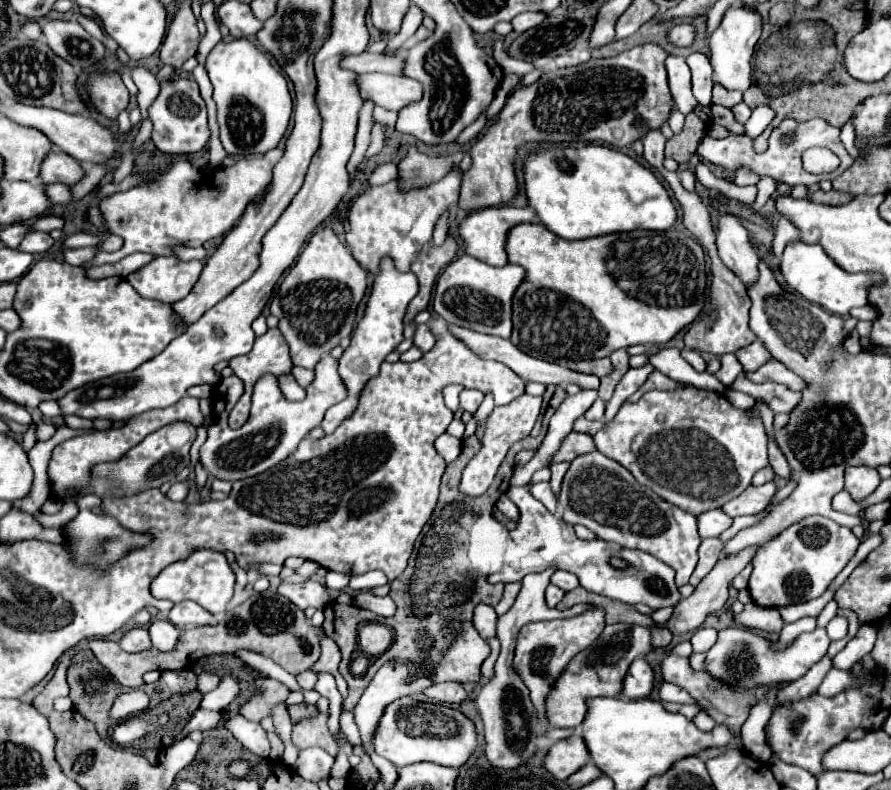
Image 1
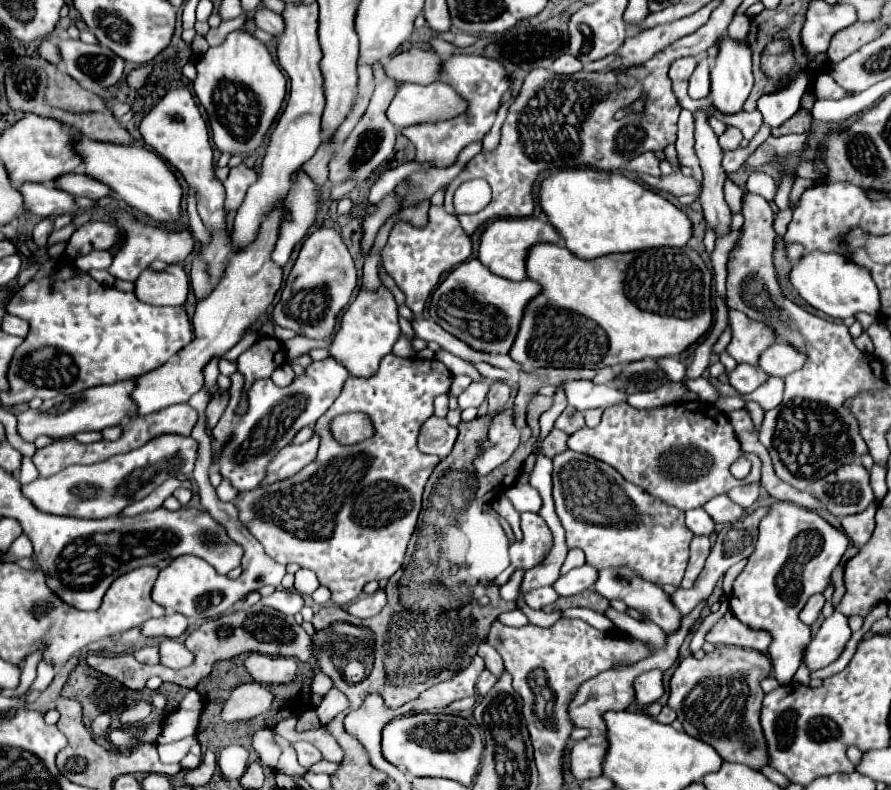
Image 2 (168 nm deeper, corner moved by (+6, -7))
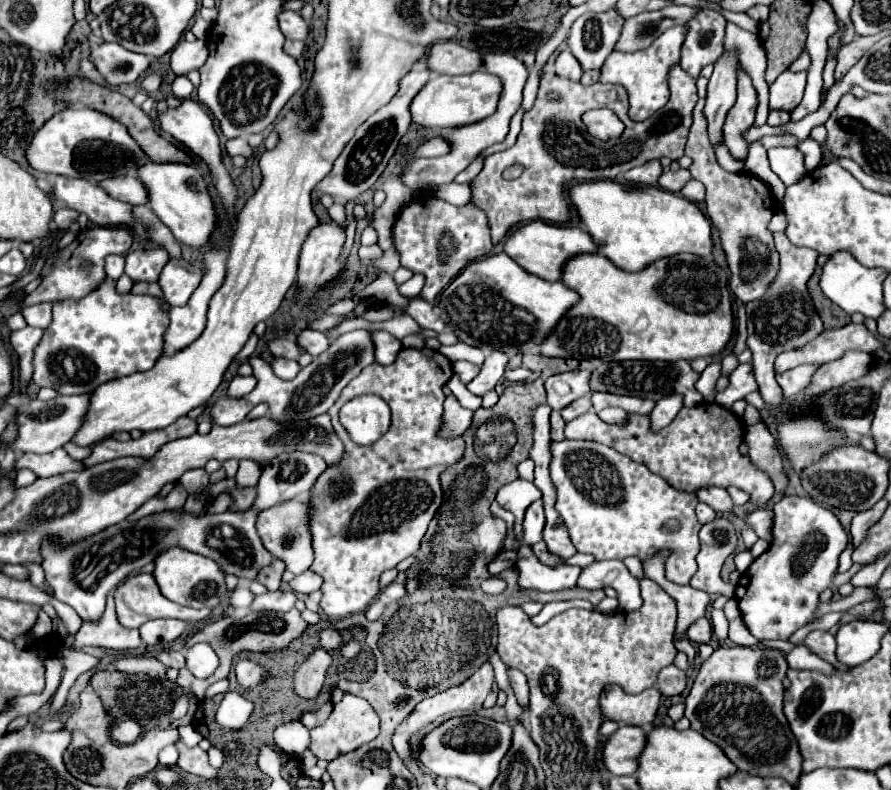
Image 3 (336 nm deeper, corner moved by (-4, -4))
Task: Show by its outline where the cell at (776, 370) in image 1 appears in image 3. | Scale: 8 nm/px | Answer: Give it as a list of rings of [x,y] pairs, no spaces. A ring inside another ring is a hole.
[[[739,364],[729,376],[729,386],[715,396],[715,404],[723,406],[723,408],[731,408],[733,402],[755,392],[755,388],[757,388],[757,384],[755,384],[751,364]]]

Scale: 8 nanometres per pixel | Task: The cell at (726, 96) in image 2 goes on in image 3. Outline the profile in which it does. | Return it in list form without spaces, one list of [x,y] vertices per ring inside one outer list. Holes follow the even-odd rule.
[[[739,70],[737,100],[733,108],[727,112],[727,120],[723,124],[723,144],[727,146],[729,154],[739,162],[747,158],[749,142],[743,138],[743,134],[755,120],[755,108],[757,108],[757,94],[751,84],[751,78],[743,70]]]

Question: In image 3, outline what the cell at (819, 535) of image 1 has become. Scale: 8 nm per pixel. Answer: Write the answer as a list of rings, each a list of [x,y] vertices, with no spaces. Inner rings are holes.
[[[783,496],[775,506],[773,544],[741,574],[735,598],[749,632],[759,640],[787,640],[795,630],[809,624],[819,604],[819,594],[831,586],[839,554],[849,538],[837,516],[801,496]]]

